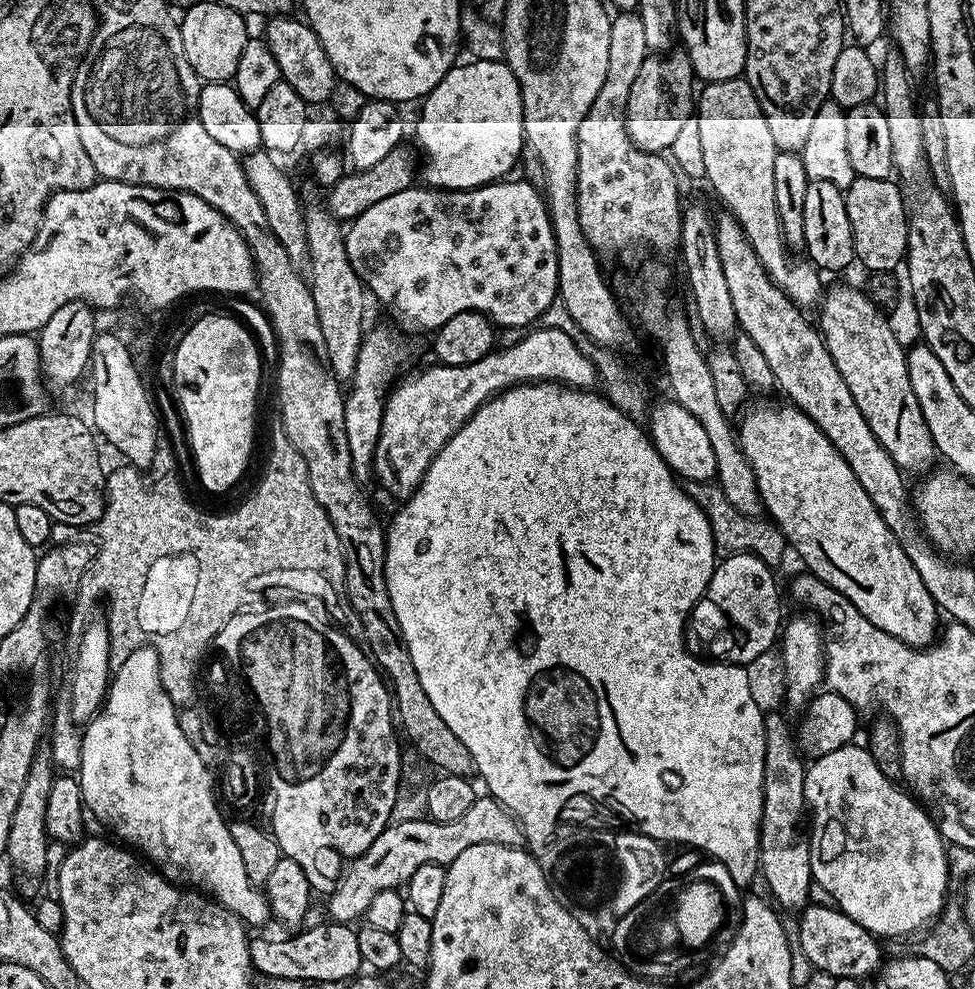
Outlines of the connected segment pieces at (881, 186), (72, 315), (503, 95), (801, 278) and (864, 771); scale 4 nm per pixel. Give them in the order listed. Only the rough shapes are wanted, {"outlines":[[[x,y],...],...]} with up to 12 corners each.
{"outlines":[[[857,176],[843,193],[856,260],[895,273],[908,255],[899,183]],[[66,302],[38,333],[49,393],[87,373],[92,305]],[[503,59],[457,63],[419,105],[423,183],[503,181],[526,148]],[[743,78],[694,104],[706,184],[801,310],[821,273],[786,251],[777,150]],[[853,742],[804,773],[812,879],[877,938],[950,895],[931,816]]]}

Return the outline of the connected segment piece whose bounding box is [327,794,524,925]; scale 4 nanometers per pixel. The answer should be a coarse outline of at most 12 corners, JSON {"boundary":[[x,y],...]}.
{"boundary":[[477,795],[455,822],[389,823],[327,897],[351,925],[374,894],[470,846],[524,844],[518,821]]}

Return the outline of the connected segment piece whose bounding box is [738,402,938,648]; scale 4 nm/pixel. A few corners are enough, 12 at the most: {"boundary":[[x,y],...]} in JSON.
{"boundary":[[781,402],[739,446],[805,569],[928,647],[937,604],[830,438]]}

